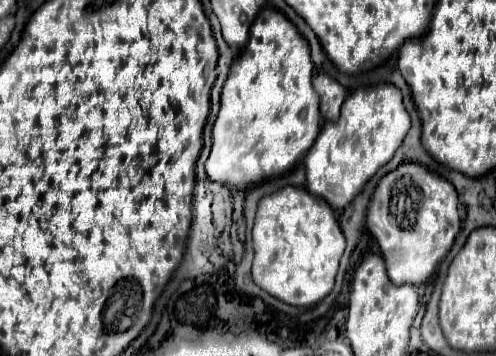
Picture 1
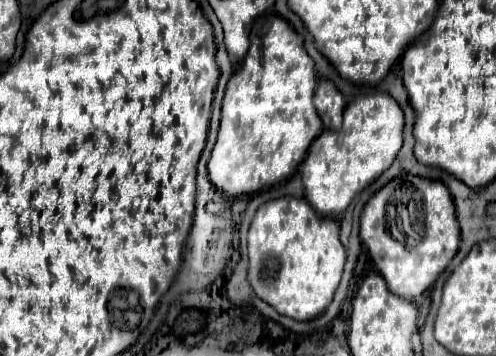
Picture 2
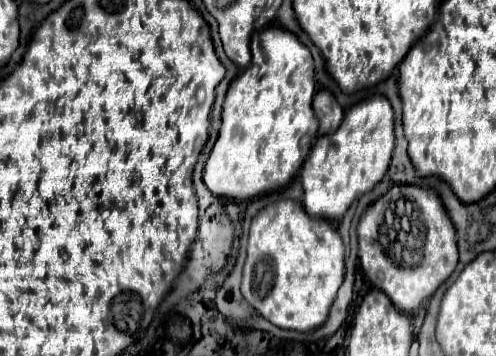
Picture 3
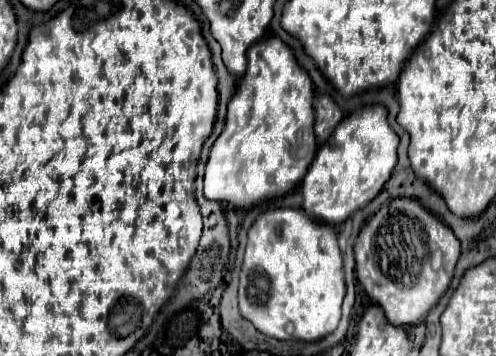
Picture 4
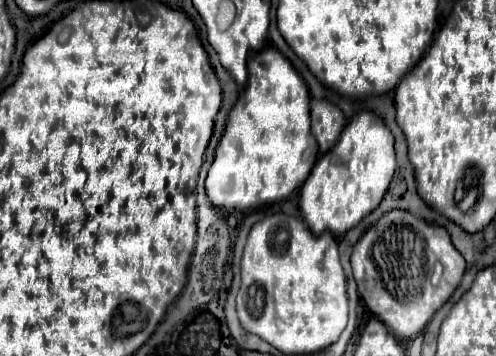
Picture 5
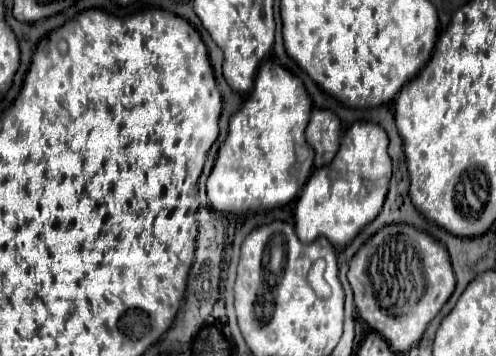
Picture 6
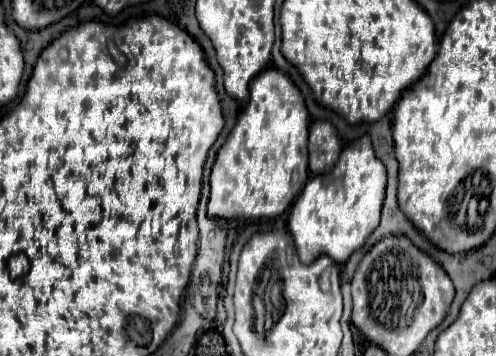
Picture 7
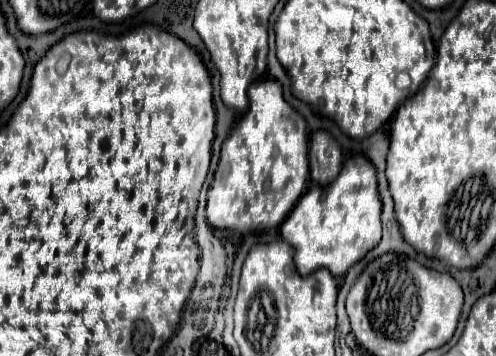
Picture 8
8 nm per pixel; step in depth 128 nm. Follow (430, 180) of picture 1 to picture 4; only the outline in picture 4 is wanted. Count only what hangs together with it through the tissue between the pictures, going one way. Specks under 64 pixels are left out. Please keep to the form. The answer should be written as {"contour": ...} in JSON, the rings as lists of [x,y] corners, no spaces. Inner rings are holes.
{"contour":[[[392,198],[364,224],[354,246],[354,254],[356,254],[356,278],[366,290],[368,298],[384,310],[386,320],[392,326],[416,326],[450,288],[456,260],[460,258],[460,242],[456,240],[454,232],[434,214],[424,210],[420,202],[410,198]]]}

